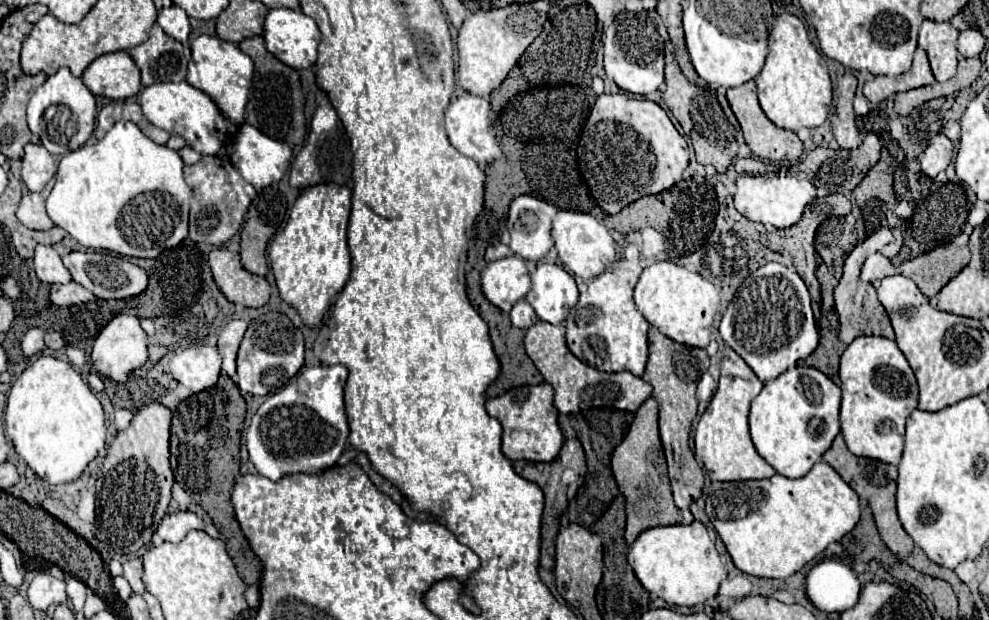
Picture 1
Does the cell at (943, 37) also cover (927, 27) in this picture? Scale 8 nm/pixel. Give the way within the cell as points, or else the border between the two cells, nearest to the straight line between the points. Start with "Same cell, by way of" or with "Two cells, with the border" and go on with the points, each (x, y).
Same cell, by way of (935, 31)

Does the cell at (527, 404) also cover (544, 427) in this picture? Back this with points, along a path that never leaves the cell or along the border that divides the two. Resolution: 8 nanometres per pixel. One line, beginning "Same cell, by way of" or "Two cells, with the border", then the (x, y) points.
Same cell, by way of (537, 419)

